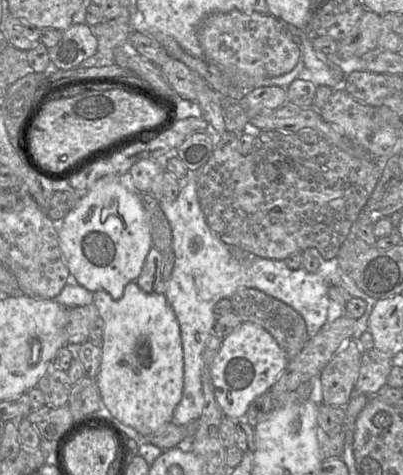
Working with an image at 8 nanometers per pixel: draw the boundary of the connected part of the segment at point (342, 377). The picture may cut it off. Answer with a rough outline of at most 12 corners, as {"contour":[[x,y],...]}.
{"contour":[[350,339],[319,374],[321,402],[345,407],[362,349]]}

